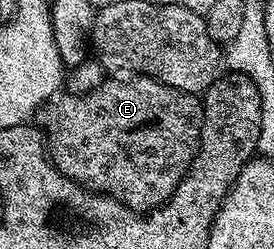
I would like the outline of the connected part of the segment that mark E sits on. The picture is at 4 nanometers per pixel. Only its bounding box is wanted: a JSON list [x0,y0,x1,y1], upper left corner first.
[40,76,205,212]

